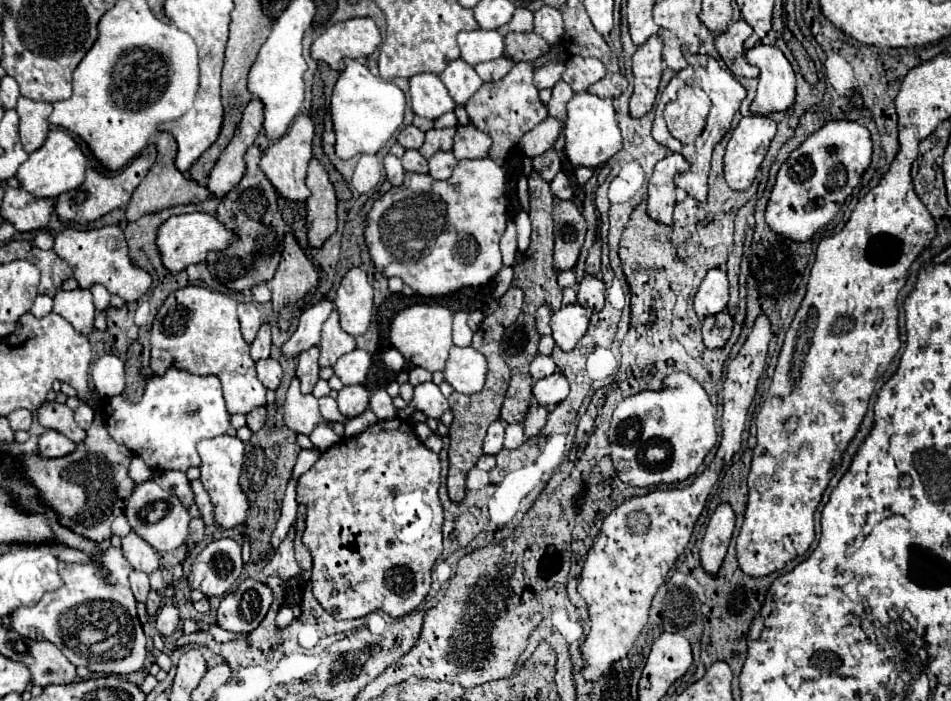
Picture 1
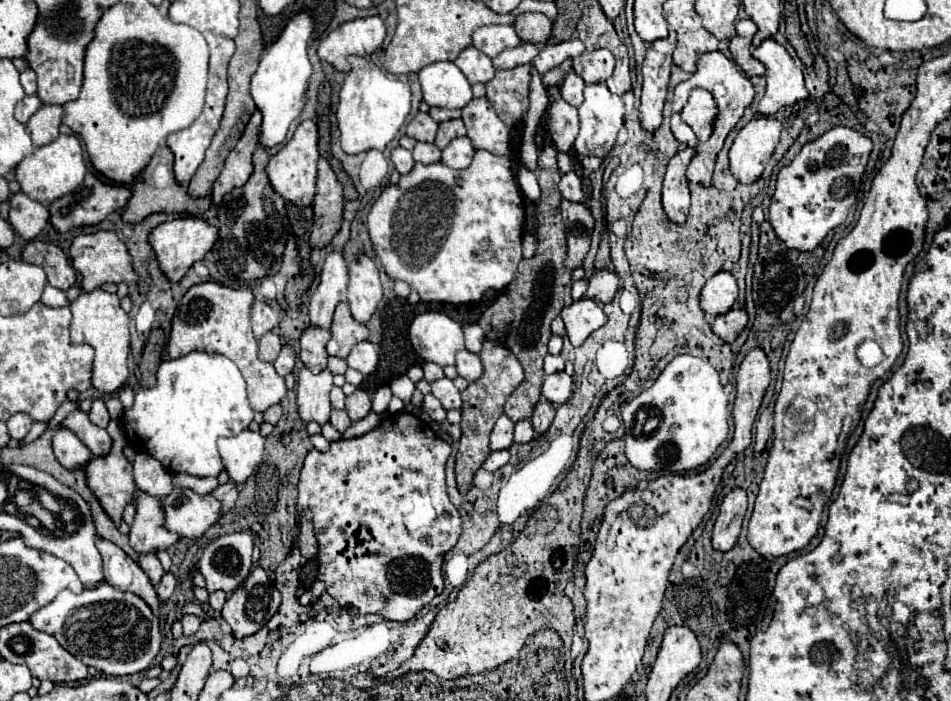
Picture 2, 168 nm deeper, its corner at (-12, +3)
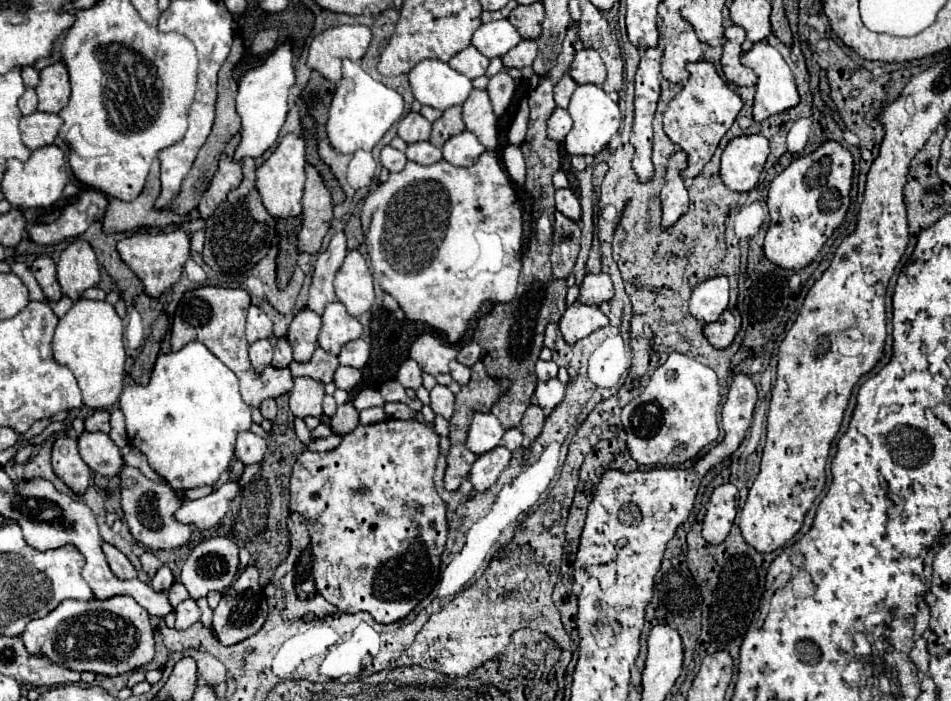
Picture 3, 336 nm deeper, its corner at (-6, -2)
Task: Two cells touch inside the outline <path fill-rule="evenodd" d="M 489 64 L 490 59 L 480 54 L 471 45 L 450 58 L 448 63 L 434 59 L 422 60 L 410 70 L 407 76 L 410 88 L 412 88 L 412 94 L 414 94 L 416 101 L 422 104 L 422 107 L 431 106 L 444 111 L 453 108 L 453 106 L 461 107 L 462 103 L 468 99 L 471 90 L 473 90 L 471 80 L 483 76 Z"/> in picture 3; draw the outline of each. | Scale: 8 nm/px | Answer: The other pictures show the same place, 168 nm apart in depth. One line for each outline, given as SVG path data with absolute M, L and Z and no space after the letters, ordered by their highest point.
M468 46L465 50L458 52L454 57L450 58L448 65L456 72L460 72L463 76L474 80L483 76L488 69L490 59L480 54L474 46Z
M422 60L407 76L412 94L422 107L431 106L441 111L461 107L473 90L469 78L442 60Z

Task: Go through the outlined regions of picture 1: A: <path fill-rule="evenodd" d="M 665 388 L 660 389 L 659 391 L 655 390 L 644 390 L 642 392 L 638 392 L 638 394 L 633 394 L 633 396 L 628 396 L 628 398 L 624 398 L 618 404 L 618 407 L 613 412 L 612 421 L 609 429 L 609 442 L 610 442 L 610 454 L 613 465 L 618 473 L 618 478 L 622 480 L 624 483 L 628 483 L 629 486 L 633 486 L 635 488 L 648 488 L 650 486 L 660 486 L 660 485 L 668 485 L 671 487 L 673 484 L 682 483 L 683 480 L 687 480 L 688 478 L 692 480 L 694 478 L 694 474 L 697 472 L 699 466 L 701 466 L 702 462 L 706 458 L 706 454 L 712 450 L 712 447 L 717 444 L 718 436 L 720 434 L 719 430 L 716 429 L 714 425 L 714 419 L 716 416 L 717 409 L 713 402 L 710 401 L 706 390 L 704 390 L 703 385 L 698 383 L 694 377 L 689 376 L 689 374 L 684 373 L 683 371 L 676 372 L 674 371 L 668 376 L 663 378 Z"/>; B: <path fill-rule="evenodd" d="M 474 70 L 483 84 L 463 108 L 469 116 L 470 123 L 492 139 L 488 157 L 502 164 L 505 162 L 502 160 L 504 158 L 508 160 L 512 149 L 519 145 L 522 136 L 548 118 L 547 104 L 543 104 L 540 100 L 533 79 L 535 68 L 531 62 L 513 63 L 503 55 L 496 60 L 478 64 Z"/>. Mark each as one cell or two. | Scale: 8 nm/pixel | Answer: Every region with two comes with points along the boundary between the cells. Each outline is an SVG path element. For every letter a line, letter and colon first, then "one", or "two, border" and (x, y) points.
A: one
B: two, border (514, 63), (499, 79), (483, 83)

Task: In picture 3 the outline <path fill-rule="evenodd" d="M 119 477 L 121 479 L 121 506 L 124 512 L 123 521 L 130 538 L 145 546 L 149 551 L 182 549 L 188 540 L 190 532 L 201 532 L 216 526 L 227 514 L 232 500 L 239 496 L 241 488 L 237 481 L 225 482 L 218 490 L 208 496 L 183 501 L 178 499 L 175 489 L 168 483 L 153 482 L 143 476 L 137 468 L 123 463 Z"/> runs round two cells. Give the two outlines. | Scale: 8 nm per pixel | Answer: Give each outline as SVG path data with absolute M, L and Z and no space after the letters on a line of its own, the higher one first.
M126 463L121 466L119 477L123 521L126 530L130 528L128 536L149 551L182 549L180 546L184 546L190 540L190 532L194 533L195 530L175 520L174 512L183 504L183 500L178 499L175 494L175 489L172 489L168 483L149 480L141 474L140 470Z
M236 480L225 482L208 496L183 501L174 512L175 520L198 532L213 528L224 518L230 503L240 492L241 488Z

